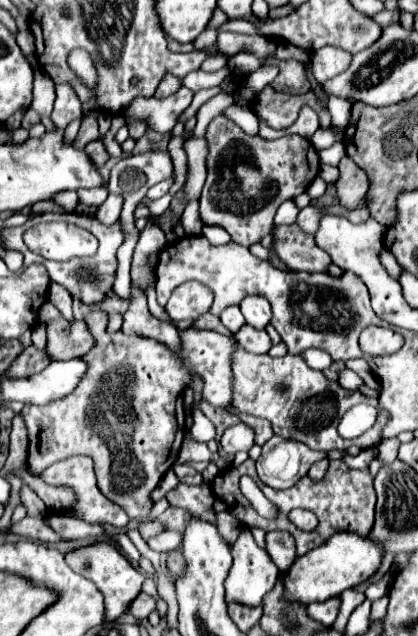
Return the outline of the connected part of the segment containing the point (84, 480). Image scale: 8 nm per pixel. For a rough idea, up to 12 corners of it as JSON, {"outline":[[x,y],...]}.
{"outline":[[72,456],[40,478],[68,486],[76,502],[64,512],[90,524],[124,528],[126,512],[102,496],[92,458]]}

